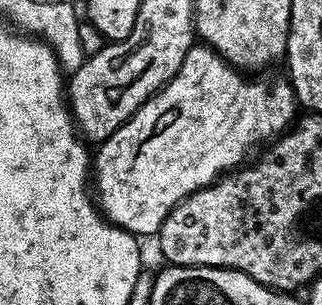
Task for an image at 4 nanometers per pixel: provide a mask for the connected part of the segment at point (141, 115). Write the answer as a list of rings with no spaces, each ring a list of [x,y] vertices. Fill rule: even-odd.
[[[195,45],[190,48],[190,52],[186,54],[180,65],[180,69],[170,78],[170,82],[159,89],[147,103],[140,105],[138,112],[127,123],[120,125],[120,129],[116,129],[116,133],[112,133],[112,137],[108,137],[103,143],[97,144],[92,155],[92,191],[96,196],[98,210],[115,227],[122,227],[135,237],[143,237],[142,235],[157,236],[158,230],[164,225],[164,217],[168,217],[168,213],[172,213],[174,206],[187,199],[192,193],[199,191],[200,188],[206,187],[209,183],[214,183],[221,176],[243,166],[251,158],[250,150],[257,143],[266,145],[277,139],[283,131],[295,122],[299,111],[300,104],[294,98],[294,89],[285,78],[278,79],[275,83],[265,83],[262,77],[247,77],[237,67],[232,66],[221,55],[215,53],[211,47]]]

